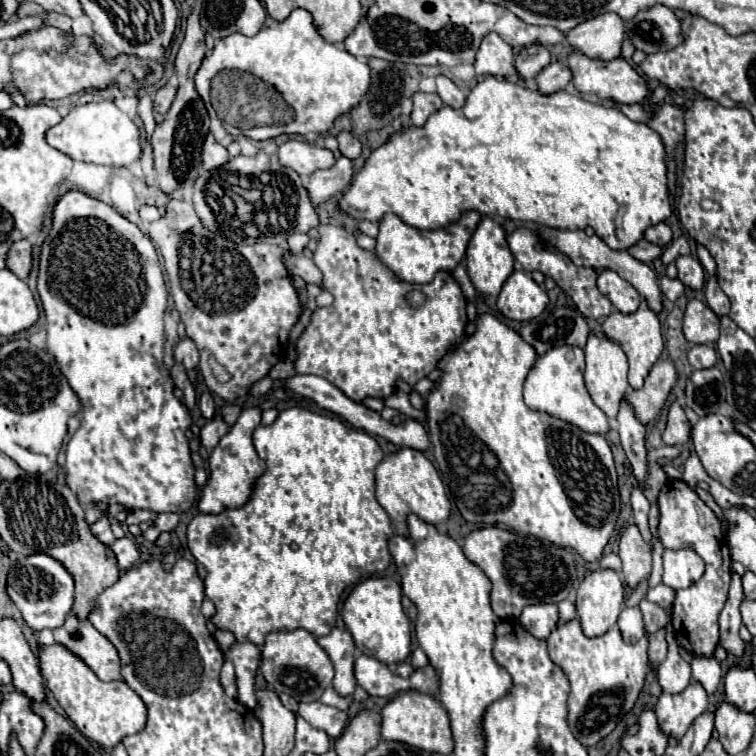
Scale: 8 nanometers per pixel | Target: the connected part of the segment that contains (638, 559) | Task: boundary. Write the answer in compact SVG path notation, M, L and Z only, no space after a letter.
M629 525L619 541L619 557L623 561L623 579L633 589L641 579L651 575L651 549L643 541L637 525Z

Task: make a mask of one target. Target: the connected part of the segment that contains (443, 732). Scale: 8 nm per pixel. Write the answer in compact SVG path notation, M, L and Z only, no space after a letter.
M403 691L395 699L391 699L383 711L383 727L381 737L385 741L399 741L411 747L419 747L423 751L433 751L441 755L453 753L453 735L449 727L449 715L439 699L421 691Z

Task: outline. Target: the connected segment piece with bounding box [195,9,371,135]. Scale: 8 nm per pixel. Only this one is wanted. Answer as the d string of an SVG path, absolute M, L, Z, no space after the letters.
M295 9L285 21L275 23L273 27L263 27L253 37L233 33L215 43L215 49L205 57L201 69L195 75L195 87L205 101L209 115L215 113L209 103L211 79L221 69L231 67L249 71L261 77L265 83L273 83L273 87L285 95L285 101L297 111L297 115L293 123L289 123L289 127L281 127L281 131L293 131L293 135L327 133L339 115L347 115L353 107L359 105L371 85L369 65L339 45L327 43L319 35L311 13L305 9Z

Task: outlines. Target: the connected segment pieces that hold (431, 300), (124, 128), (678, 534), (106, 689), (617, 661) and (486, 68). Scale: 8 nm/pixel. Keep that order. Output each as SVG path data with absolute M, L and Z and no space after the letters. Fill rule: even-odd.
M319 225L319 245L313 255L315 265L323 273L321 289L333 295L333 303L329 307L317 307L311 315L309 325L297 339L297 359L295 371L297 373L313 373L329 379L335 387L339 387L349 399L363 403L367 397L387 399L395 393L395 381L401 379L415 387L415 383L427 377L445 357L449 347L465 337L467 313L465 313L465 297L461 287L447 271L439 271L435 279L427 285L409 285L401 283L387 267L381 267L381 261L371 251L365 251L357 245L355 235L347 233L341 227L333 225ZM409 291L421 291L425 295L423 305L411 307L405 297Z
M113 101L77 105L57 127L47 131L47 143L75 161L127 167L141 155L139 127Z
M667 481L659 493L659 539L665 549L693 549L705 561L705 575L686 589L677 589L671 623L677 643L695 657L713 657L719 643L719 613L731 583L731 555L715 513L685 481Z
M57 643L51 647L41 647L39 661L45 685L53 691L57 703L87 739L99 743L105 749L113 749L123 737L135 735L145 727L145 703L125 681L105 683L97 679L97 675L93 675L93 671L89 671L81 659Z
M569 621L559 625L547 639L549 645L549 657L553 663L557 663L569 683L569 727L577 741L585 747L591 747L599 743L603 737L607 737L619 719L631 711L631 707L637 701L639 691L645 683L645 655L647 655L647 639L643 637L635 645L625 643L621 639L621 631L617 627L609 629L601 637L585 637L581 631L579 621ZM607 693L607 695L597 695Z
M489 33L477 51L475 57L475 73L477 75L493 75L493 77L509 77L515 73L513 67L513 49L499 37Z

